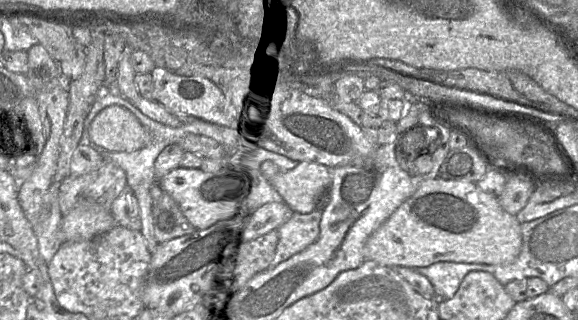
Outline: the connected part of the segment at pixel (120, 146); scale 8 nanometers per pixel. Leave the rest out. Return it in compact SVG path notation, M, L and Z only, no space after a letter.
M111 105L101 110L88 129L92 144L108 152L131 152L146 146L151 137L128 109Z

